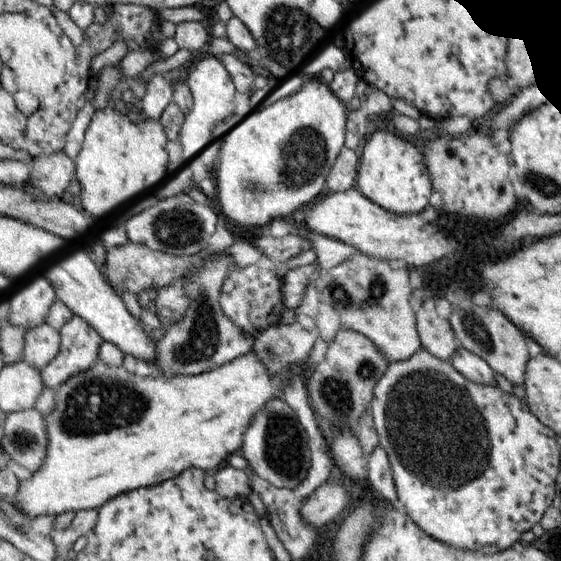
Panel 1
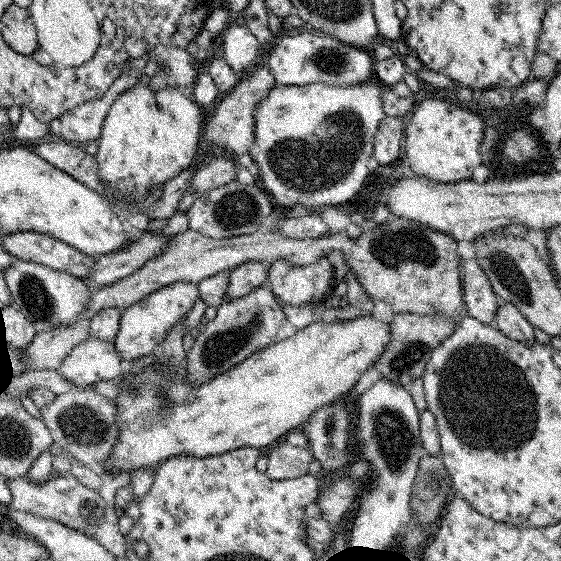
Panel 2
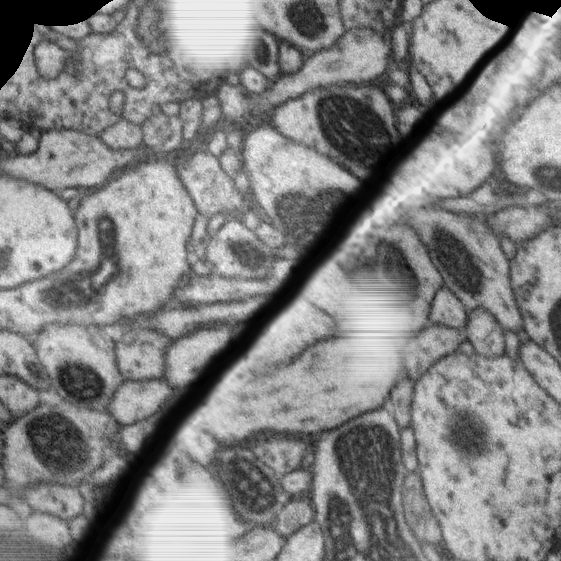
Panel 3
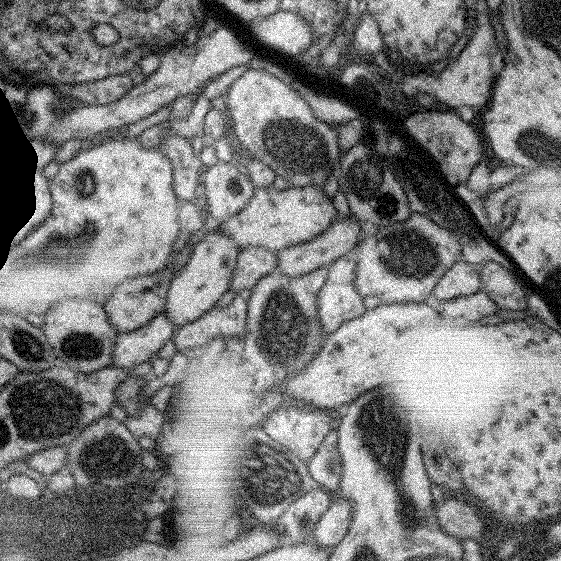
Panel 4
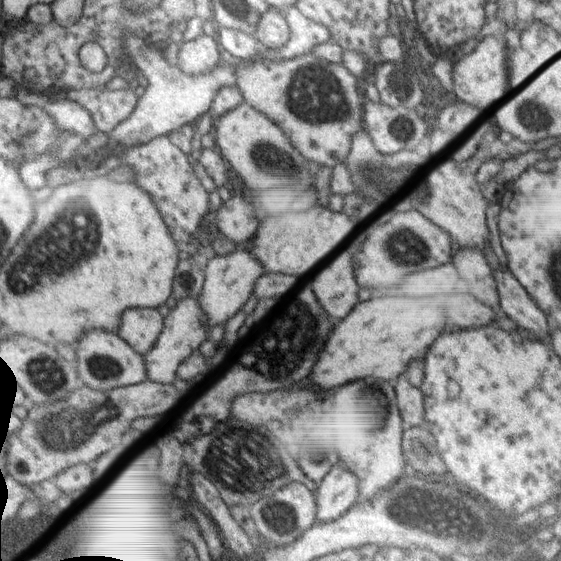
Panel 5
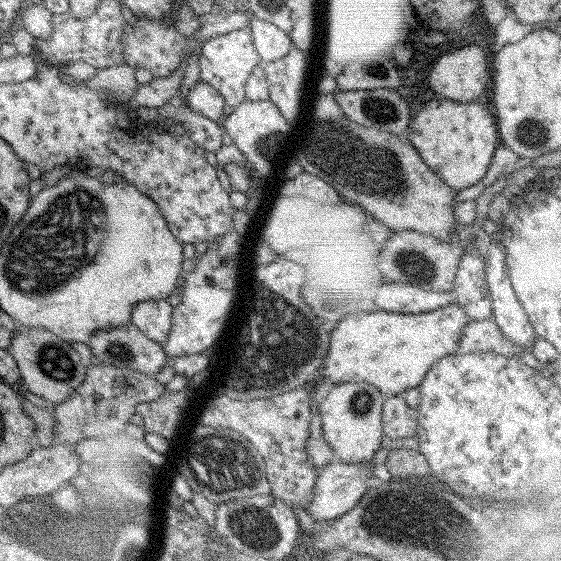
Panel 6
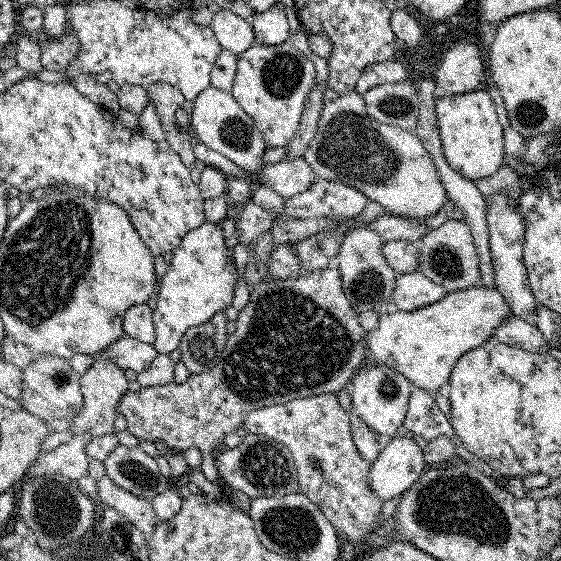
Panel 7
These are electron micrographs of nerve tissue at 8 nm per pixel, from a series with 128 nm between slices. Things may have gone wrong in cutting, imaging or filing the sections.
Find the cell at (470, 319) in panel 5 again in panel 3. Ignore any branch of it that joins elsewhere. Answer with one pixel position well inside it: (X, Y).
(423, 351)

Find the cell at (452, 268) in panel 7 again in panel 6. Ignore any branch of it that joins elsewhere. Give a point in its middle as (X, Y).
(416, 258)

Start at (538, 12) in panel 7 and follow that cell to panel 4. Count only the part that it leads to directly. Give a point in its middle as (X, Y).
(537, 122)

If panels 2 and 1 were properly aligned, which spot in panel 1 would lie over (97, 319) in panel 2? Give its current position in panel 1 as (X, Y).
(48, 335)

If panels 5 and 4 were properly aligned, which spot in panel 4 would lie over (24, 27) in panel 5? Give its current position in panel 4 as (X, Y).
(29, 11)

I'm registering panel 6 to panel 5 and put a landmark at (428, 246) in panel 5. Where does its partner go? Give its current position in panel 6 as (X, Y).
(423, 265)

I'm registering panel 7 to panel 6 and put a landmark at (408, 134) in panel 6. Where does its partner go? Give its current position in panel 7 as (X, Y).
(422, 130)

